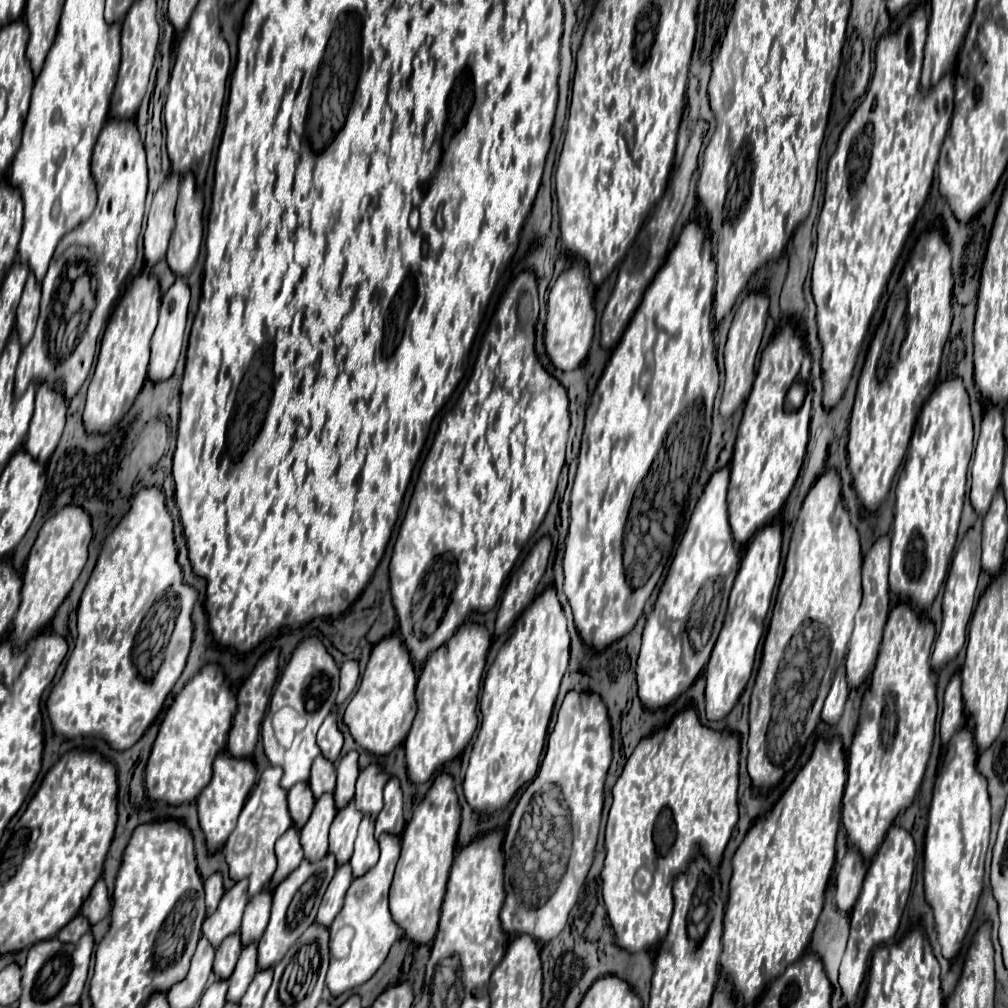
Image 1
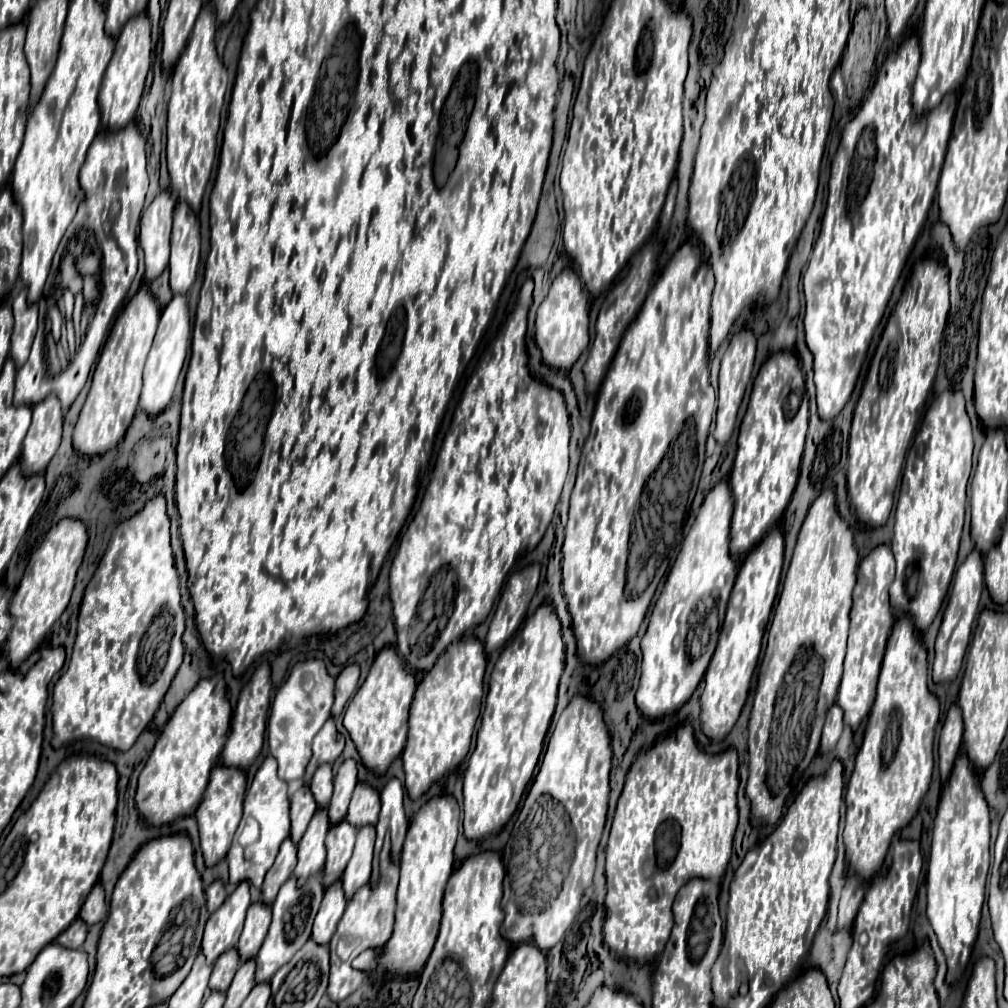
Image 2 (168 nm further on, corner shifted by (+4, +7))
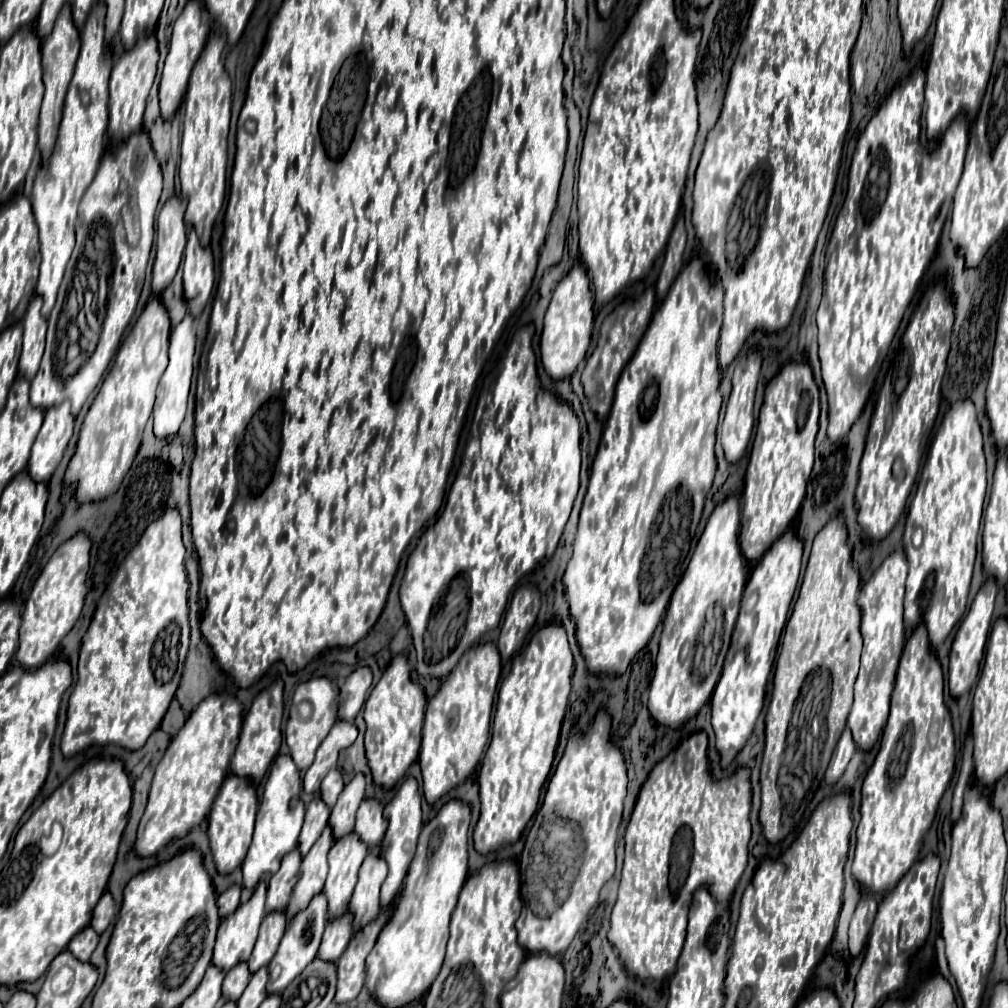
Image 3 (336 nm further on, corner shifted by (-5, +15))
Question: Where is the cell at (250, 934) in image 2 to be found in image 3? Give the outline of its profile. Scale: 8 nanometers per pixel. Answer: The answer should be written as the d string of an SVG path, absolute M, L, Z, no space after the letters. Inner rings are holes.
M266 913L262 925L260 925L260 933L252 951L252 957L248 959L250 971L254 973L256 969L260 969L262 965L268 965L270 959L274 957L278 943L284 935L286 929L286 913Z

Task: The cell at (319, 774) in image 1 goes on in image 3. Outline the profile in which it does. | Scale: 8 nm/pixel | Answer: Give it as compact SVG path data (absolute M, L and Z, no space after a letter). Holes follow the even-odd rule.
M330 769L328 775L326 775L324 781L322 781L322 787L320 787L322 801L324 801L328 807L334 807L338 795L342 793L342 789L344 789L344 781L342 781L340 771L338 771L338 769Z

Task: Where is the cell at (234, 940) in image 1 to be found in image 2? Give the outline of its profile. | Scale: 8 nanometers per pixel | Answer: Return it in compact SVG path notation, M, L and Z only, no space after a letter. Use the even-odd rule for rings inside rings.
M229 949L227 953L223 953L223 957L219 957L219 961L213 965L213 973L211 973L211 981L209 981L209 987L213 991L227 991L233 977L235 977L235 971L239 967L239 953L235 949Z

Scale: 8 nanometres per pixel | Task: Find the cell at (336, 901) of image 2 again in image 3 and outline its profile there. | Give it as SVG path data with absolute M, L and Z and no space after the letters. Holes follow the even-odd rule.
M348 911L344 913L344 917L336 917L336 921L328 921L318 957L324 961L338 961L350 937L352 937L352 913Z

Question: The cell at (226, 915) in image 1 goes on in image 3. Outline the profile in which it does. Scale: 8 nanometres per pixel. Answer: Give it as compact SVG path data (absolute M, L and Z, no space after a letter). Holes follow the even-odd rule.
M260 881L256 885L252 897L232 913L232 917L222 919L212 963L220 969L228 971L240 961L248 961L252 947L258 937L258 927L264 917L264 901L266 901L266 883Z

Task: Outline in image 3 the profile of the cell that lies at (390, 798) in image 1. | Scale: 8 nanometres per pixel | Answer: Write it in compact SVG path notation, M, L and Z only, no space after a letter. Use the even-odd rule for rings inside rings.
M406 777L404 783L398 787L396 795L392 797L392 801L386 805L384 815L388 817L388 831L382 843L382 855L388 863L388 877L382 883L382 905L388 907L392 903L392 899L396 897L396 893L402 887L402 879L408 871L408 865L414 857L416 851L416 839L420 835L422 829L422 809L420 809L420 793L418 793L418 783L414 777Z

